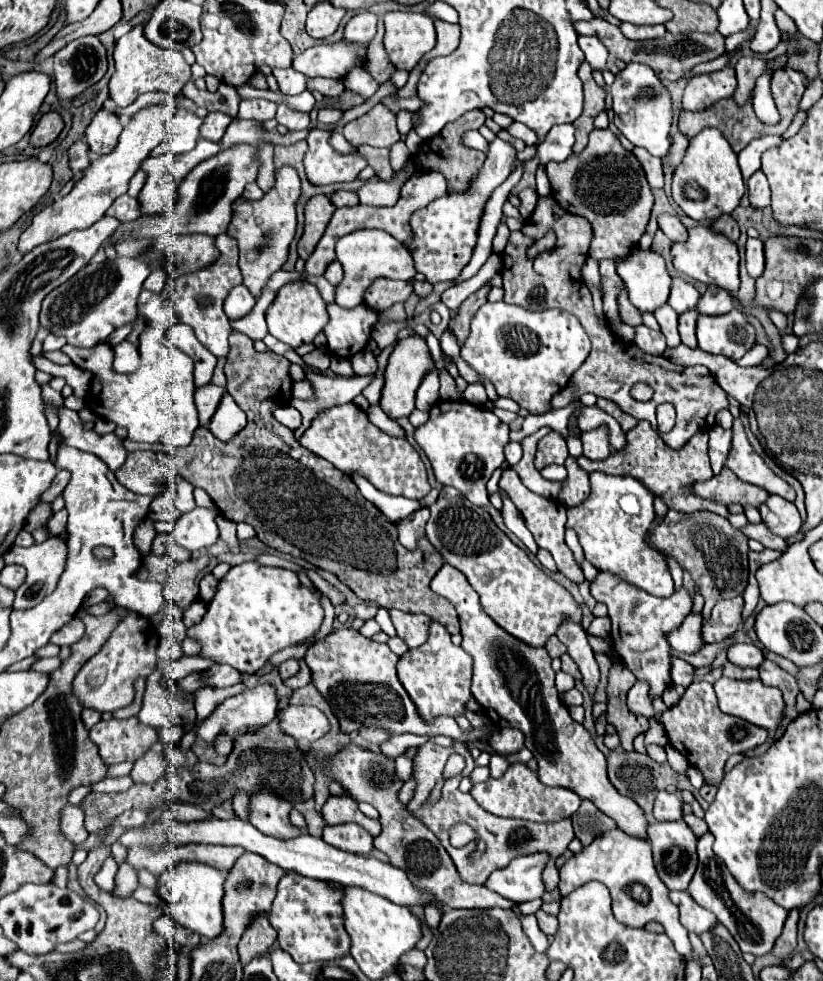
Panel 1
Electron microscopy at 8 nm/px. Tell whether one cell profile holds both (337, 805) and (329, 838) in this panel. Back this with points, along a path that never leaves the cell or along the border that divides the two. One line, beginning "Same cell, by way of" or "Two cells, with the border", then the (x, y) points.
Two cells, with the border (327, 825), (340, 825), (349, 823), (358, 824), (358, 826), (364, 828), (364, 830), (366, 830), (366, 832), (369, 832), (373, 837)

